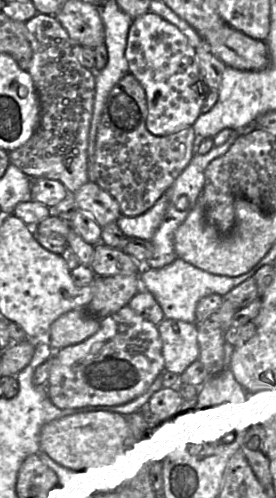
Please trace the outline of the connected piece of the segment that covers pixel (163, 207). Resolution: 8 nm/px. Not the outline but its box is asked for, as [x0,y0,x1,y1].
[116,191,169,241]

